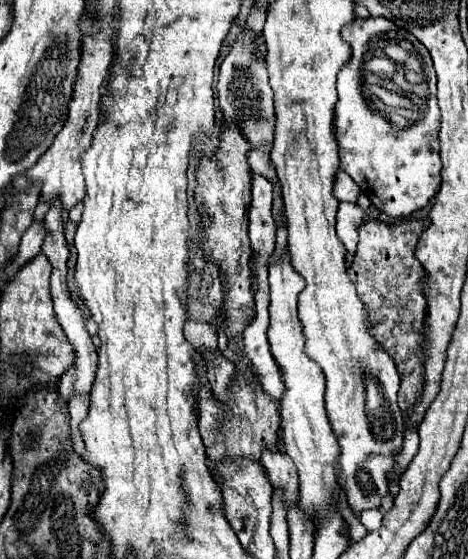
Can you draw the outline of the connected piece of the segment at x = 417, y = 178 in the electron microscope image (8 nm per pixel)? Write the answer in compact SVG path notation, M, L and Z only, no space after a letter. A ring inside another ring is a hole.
M357 17L351 25L341 29L341 37L351 47L351 57L337 75L339 101L335 105L335 125L341 167L355 179L375 209L389 217L407 217L425 207L441 183L441 111L437 105L433 67L429 63L425 65L423 83L427 89L415 91L413 105L405 95L397 95L397 91L389 91L381 85L369 85L369 79L363 79L363 61L369 61L373 51L381 51L381 41L385 41L385 17ZM385 111L401 111L401 123L395 123L397 117L393 121L389 117L385 119L385 115L389 115Z

